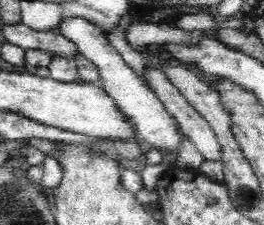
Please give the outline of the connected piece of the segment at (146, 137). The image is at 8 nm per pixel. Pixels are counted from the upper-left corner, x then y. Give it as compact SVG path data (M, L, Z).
M68 16L62 19L58 25L58 31L73 41L78 46L79 53L99 69L100 85L116 100L117 107L137 126L138 141L134 141L136 145L145 150L178 151L182 147L182 132L178 130L179 124L174 116L168 113L149 85L132 70L130 65L124 62L116 48L110 45L108 34L100 30L89 19L78 16Z

